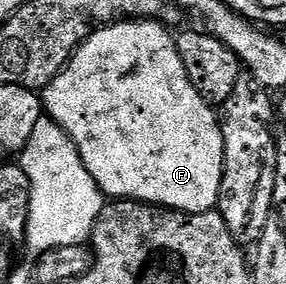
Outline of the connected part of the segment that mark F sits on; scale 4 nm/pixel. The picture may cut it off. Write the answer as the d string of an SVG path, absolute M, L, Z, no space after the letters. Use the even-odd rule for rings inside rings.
M132 19L116 21L114 25L104 25L95 30L82 45L76 49L67 66L59 72L47 88L42 90L41 100L46 116L57 122L73 139L89 175L98 183L99 190L111 199L130 199L145 201L148 205L158 205L165 209L178 209L181 213L210 213L219 204L221 179L223 178L223 132L219 126L216 110L193 87L181 63L181 55L175 50L175 37L168 26L153 20Z

